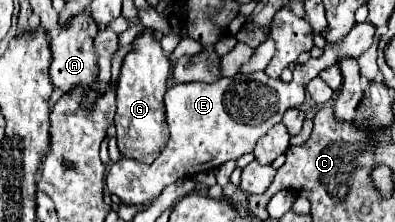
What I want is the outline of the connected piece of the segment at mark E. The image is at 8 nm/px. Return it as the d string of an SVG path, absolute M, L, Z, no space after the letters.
M362 22L356 24L340 42L326 42L324 54L320 58L310 58L306 64L296 64L292 82L270 78L264 72L252 72L220 78L212 84L168 84L164 104L170 140L166 148L150 166L134 160L120 160L112 164L106 176L110 194L116 194L124 206L150 204L168 184L192 178L198 172L214 170L228 160L238 160L240 156L252 152L258 138L276 126L286 110L302 106L306 84L312 78L316 78L328 66L338 66L344 58L362 56L372 46L374 32L376 28L372 24Z

